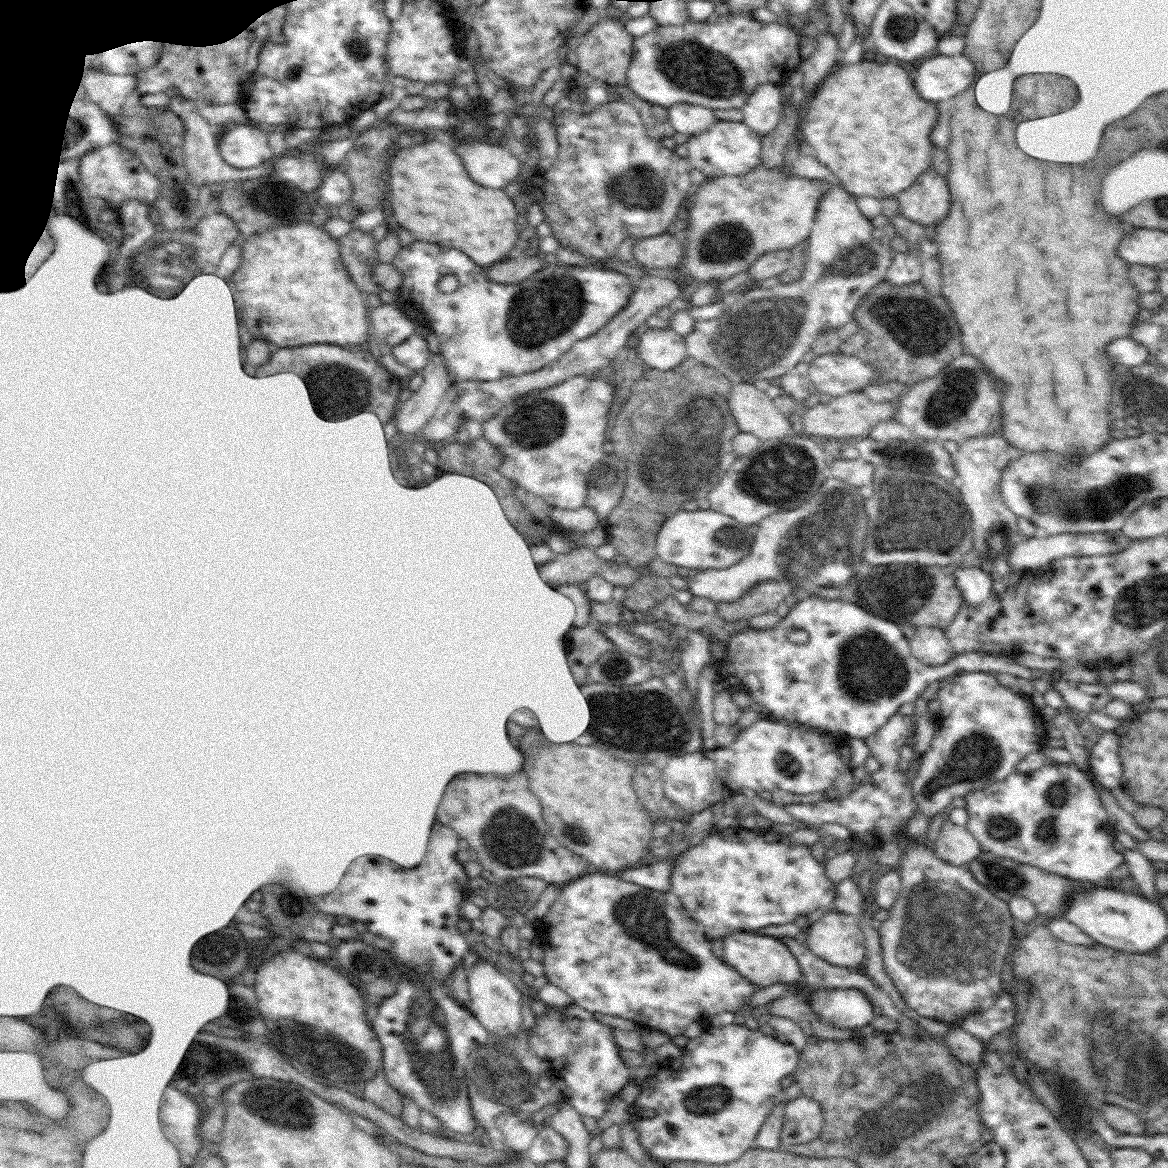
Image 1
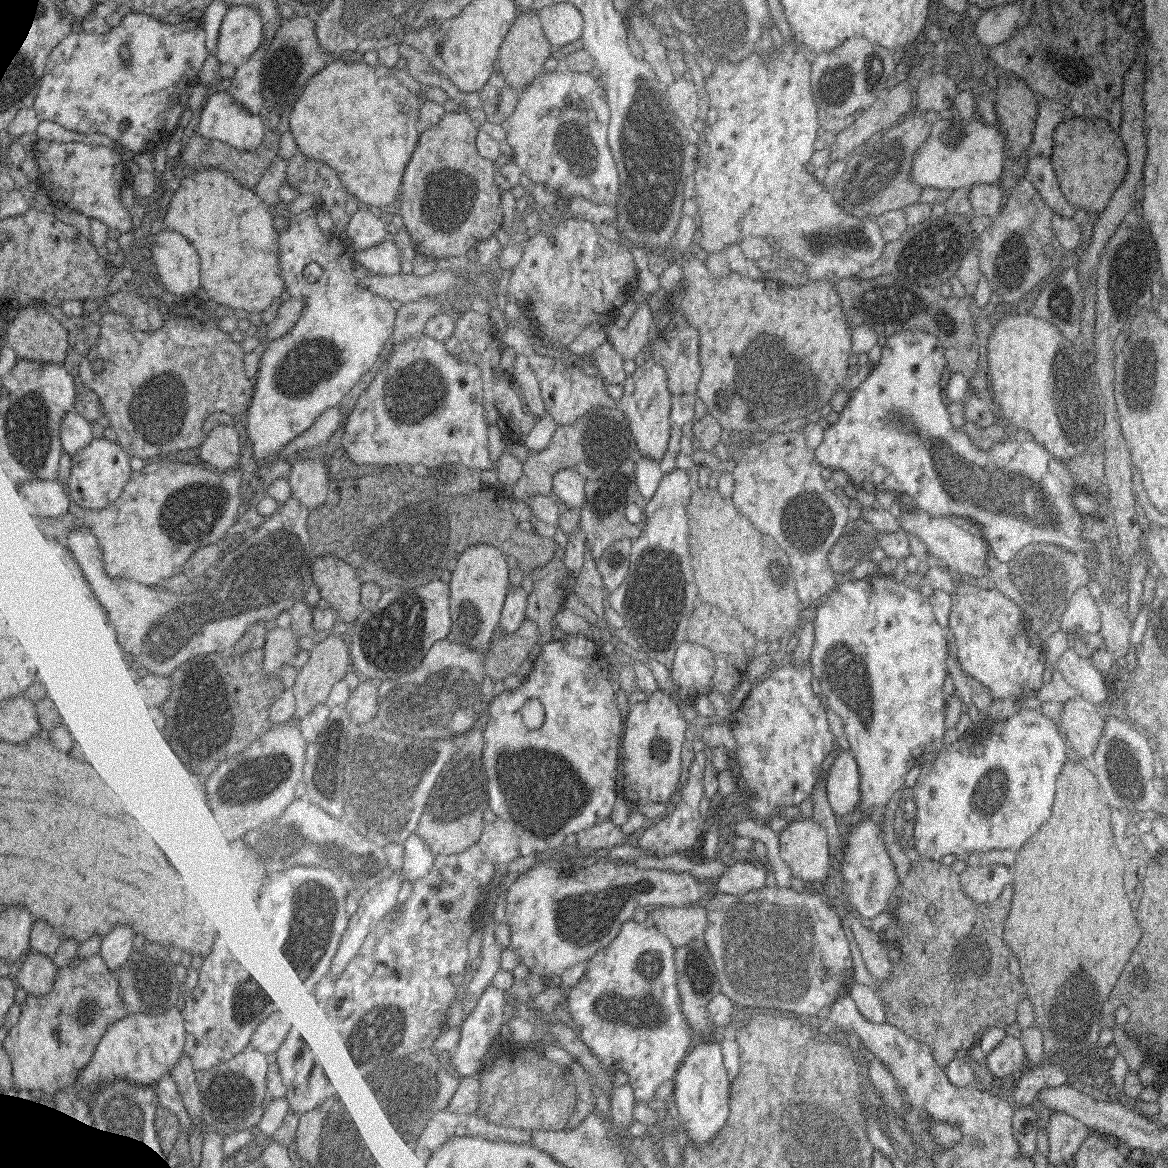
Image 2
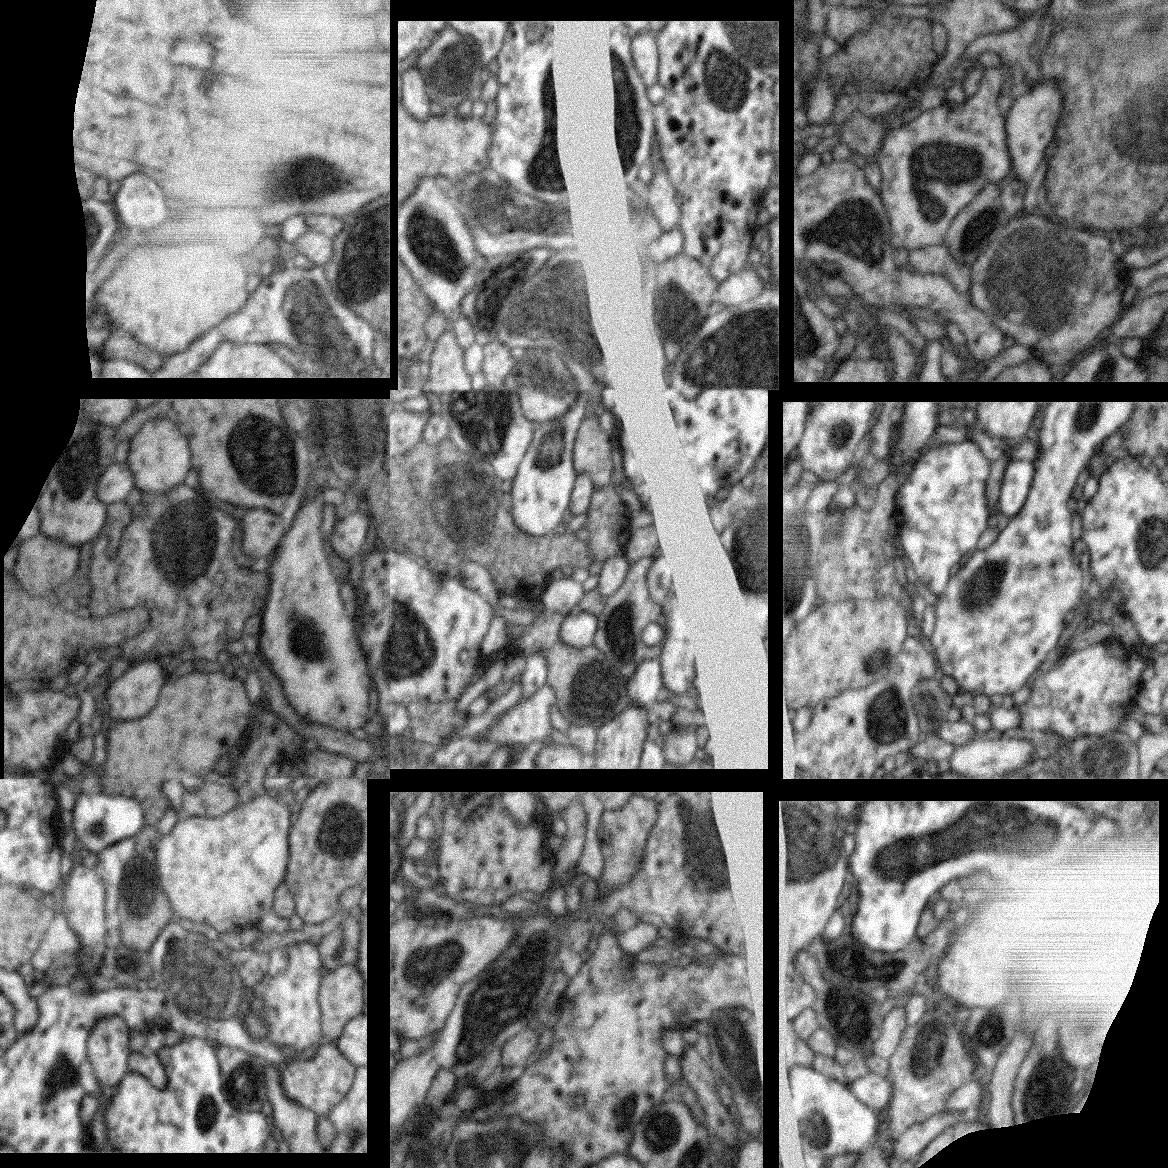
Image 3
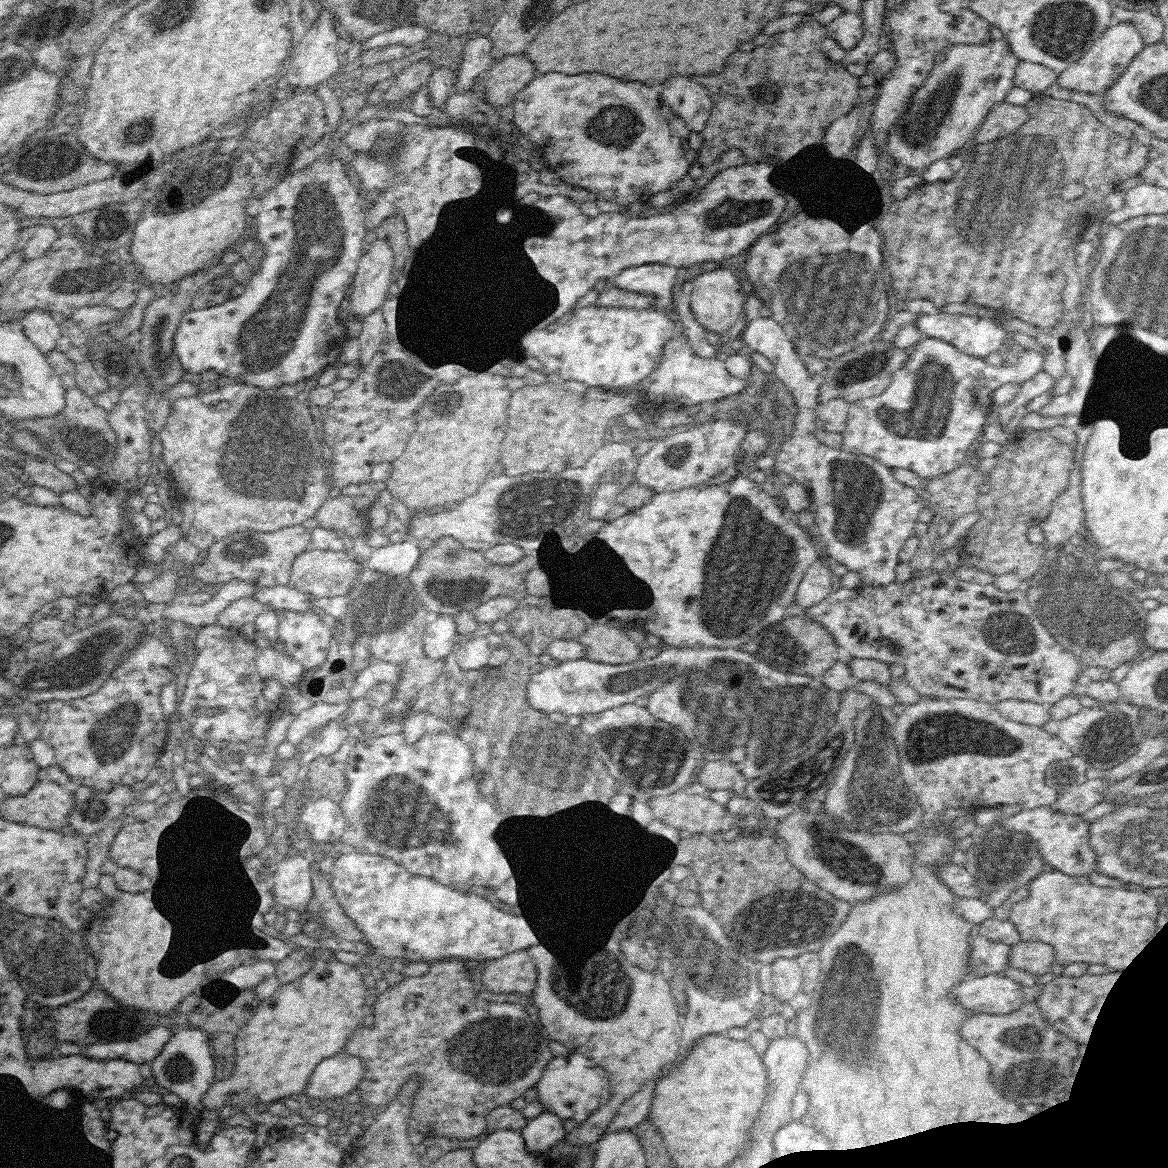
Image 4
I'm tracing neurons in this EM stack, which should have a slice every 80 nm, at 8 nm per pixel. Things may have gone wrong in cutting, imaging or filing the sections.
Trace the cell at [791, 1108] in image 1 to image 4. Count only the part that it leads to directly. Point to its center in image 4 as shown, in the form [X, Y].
[689, 99]

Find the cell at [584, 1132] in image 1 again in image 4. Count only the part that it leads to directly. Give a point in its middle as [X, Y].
[478, 55]

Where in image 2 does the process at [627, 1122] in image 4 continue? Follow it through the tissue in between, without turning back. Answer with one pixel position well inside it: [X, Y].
[262, 576]

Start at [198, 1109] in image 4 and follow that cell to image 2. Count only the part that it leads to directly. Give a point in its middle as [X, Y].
[221, 120]

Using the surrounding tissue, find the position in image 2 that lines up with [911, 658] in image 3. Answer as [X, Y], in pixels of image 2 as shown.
[809, 590]

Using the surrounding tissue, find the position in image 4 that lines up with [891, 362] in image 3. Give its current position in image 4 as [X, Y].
[728, 429]

